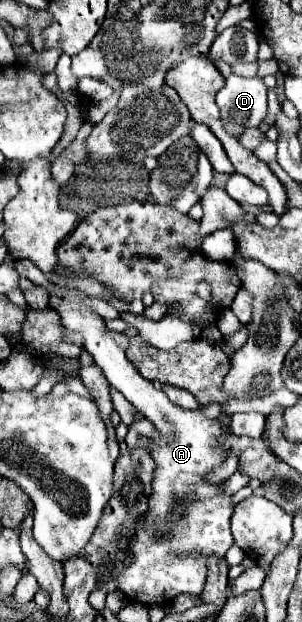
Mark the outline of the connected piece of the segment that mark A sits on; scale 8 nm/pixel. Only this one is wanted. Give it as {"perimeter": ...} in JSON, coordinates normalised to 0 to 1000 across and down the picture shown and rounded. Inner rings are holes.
{"perimeter":[[[209,476],[209,489],[189,495],[209,524],[248,531],[275,540],[281,563],[308,572],[315,585],[341,595],[361,617],[394,627],[533,698],[526,723],[507,723],[513,768],[507,794],[493,801],[493,823],[467,833],[447,871],[427,884],[427,907],[414,920],[387,929],[394,949],[434,965],[467,971],[560,971],[579,958],[626,952],[666,955],[685,929],[685,897],[719,891],[745,894],[772,875],[765,862],[765,826],[772,807],[725,778],[679,772],[679,762],[745,740],[745,723],[705,717],[725,701],[752,701],[758,688],[719,672],[679,672],[666,659],[606,659],[546,637],[546,630],[513,627],[513,621],[480,611],[440,585],[427,585],[414,566],[381,553],[368,534],[348,527],[348,514],[275,492],[242,476]],[[632,887],[672,887],[672,897],[626,900]]]}

